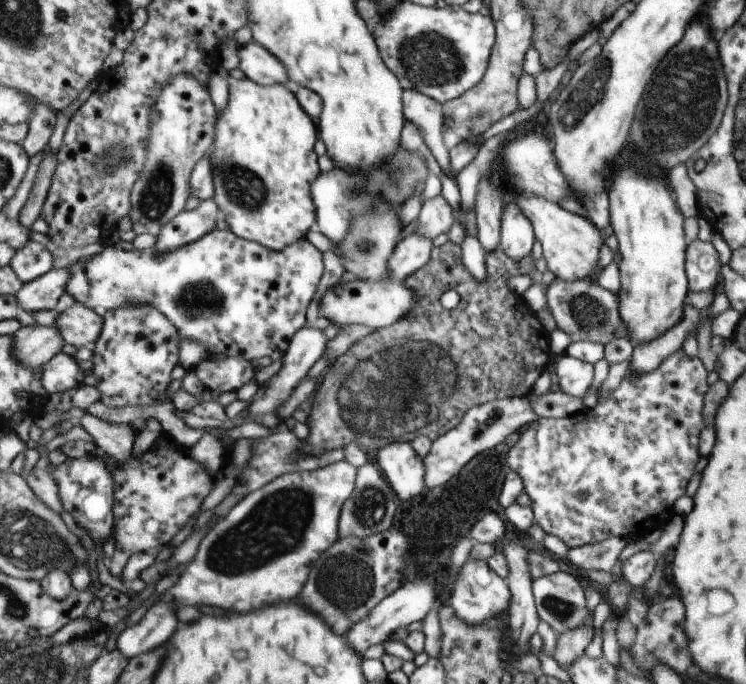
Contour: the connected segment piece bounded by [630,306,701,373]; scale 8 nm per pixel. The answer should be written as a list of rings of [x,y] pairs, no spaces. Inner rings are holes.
[[[692,306],[686,308],[684,312],[684,320],[666,334],[650,341],[649,344],[634,346],[630,371],[633,373],[653,372],[668,356],[683,348],[684,339],[688,334],[695,336],[701,312]]]

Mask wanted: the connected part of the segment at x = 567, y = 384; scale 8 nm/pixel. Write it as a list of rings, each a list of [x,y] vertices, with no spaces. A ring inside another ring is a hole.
[[[566,354],[555,356],[555,381],[566,395],[585,396],[590,392],[594,372],[592,364]]]

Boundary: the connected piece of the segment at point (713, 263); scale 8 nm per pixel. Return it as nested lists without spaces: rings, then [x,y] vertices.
[[[698,238],[690,242],[686,262],[690,291],[711,292],[719,285],[720,270],[720,258],[711,242],[702,242]]]

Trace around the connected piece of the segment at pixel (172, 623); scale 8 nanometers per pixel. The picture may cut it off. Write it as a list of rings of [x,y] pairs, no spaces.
[[[170,604],[154,605],[146,617],[136,625],[129,625],[120,635],[118,648],[130,660],[164,646],[178,630],[178,616]]]

